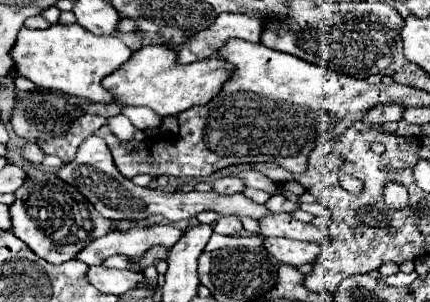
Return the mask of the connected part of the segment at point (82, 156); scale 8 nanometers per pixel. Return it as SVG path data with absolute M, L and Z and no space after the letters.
M87 137L77 149L77 157L71 163L59 167L55 175L61 181L79 189L93 203L93 207L103 217L109 217L109 219L145 219L149 215L163 215L165 219L175 223L183 219L189 221L197 217L197 213L201 211L215 211L217 215L241 215L241 217L251 217L259 221L271 213L265 205L253 203L243 193L219 195L215 191L207 191L207 193L187 191L185 193L185 191L163 191L163 189L137 187L127 177L121 177L121 173L117 173L109 147L101 137Z

